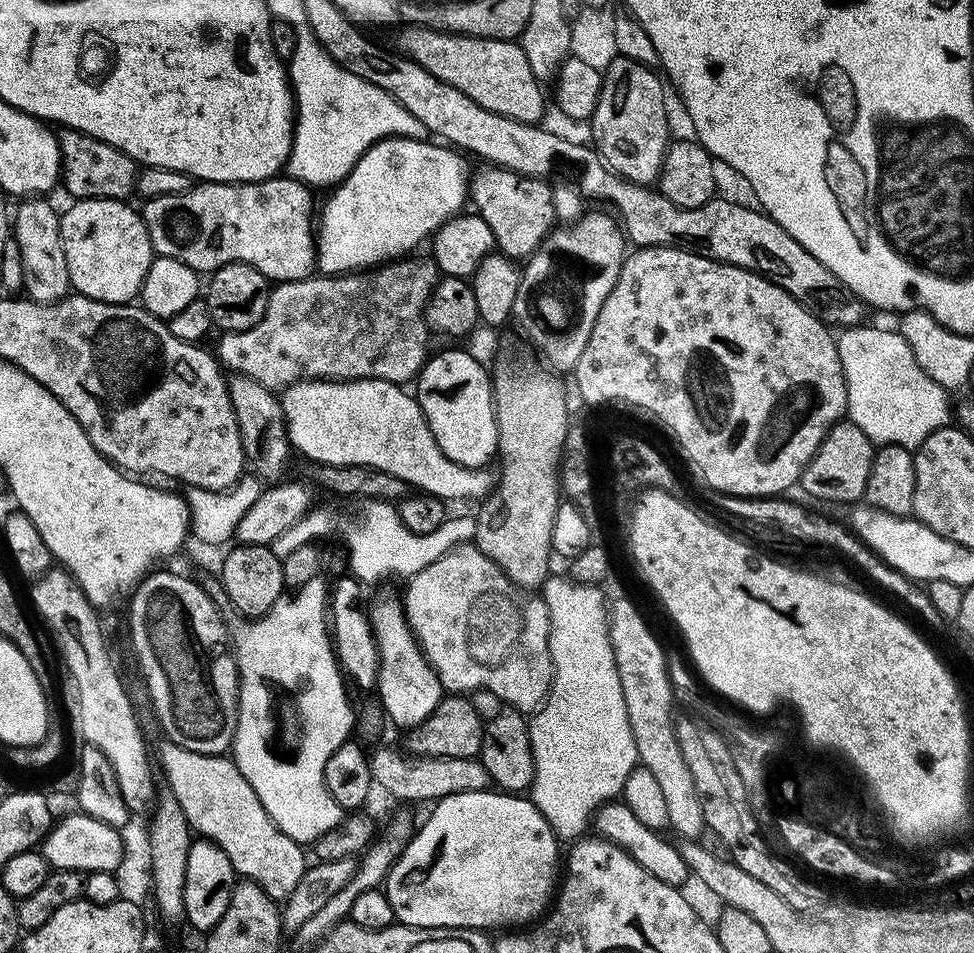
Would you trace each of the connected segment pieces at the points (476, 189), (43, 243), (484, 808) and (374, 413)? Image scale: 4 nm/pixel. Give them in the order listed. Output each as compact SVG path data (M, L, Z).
M484 166L470 180L470 200L476 203L475 211L490 226L496 239L495 247L503 255L520 262L532 256L544 243L552 224L557 223L552 201L553 185L547 179L520 176L509 168Z
M40 196L23 199L12 214L12 236L19 246L24 268L23 289L25 295L37 303L52 303L63 299L72 288L61 242L60 214L46 200Z
M487 788L444 796L431 808L428 819L405 843L384 883L399 923L415 928L518 928L547 911L558 882L560 842L531 799Z
M299 380L297 384L291 384L289 388L283 389L280 396L280 405L284 408L284 424L288 428L288 443L292 445L297 453L309 456L309 461L317 464L357 464L358 466L370 466L378 470L386 470L386 474L394 474L394 478L402 478L413 489L429 496L436 496L439 500L451 502L451 500L477 500L483 501L491 493L494 487L494 476L488 473L487 467L467 468L442 454L434 434L424 417L424 411L420 409L415 395L407 387L399 384L391 384L385 380Z

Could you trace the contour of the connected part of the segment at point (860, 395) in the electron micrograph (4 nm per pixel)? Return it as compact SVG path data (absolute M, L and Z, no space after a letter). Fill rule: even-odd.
M845 328L839 333L836 349L842 362L842 370L846 378L846 394L848 395L847 419L872 440L873 445L893 444L909 450L920 447L920 443L934 430L945 427L950 420L949 393L945 388L927 376L926 371L918 366L910 346L896 330L887 332L884 328Z

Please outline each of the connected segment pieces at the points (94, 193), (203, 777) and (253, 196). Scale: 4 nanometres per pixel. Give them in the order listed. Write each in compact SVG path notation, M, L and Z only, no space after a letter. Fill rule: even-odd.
M61 127L58 132L60 142L60 174L62 188L76 200L122 200L136 192L138 165L130 154L120 152L114 146L102 142L85 132Z
M167 738L161 741L158 766L164 770L164 776L168 779L167 791L178 802L178 806L182 806L182 814L186 814L189 828L224 851L226 858L230 858L237 877L253 880L258 886L262 886L262 890L266 890L266 894L270 894L274 901L287 900L290 894L294 894L298 882L302 882L302 874L306 867L305 849L286 834L282 834L282 830L278 830L270 814L266 814L266 806L258 802L258 794L254 794L250 782L246 782L246 778L238 770L235 760L224 754L198 754L194 750L178 746Z
M277 174L257 184L197 183L189 192L177 196L153 196L143 201L144 225L150 234L156 256L178 258L194 271L211 274L227 264L249 264L270 282L304 280L316 268L316 236L314 235L313 189L302 181Z

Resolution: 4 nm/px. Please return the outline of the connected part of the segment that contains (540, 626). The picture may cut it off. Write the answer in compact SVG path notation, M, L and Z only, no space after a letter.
M469 542L461 544L459 548L452 548L443 556L438 558L426 570L422 570L416 576L407 581L408 589L402 595L404 605L404 617L408 619L408 625L412 627L412 632L416 636L416 641L420 643L420 649L424 652L424 659L436 676L440 679L440 687L448 694L471 694L481 690L487 690L494 694L507 707L515 708L518 712L532 714L539 709L540 705L548 698L548 692L552 688L552 655L550 654L550 642L548 641L548 608L544 605L543 599L531 591L519 588L511 578L501 572L500 567L482 550L477 548L475 543Z

